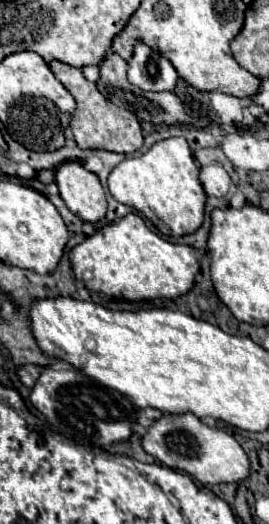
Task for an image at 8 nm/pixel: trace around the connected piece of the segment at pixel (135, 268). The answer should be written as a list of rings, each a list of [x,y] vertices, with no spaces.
[[[128,214],[88,236],[82,244],[72,248],[70,262],[76,280],[88,290],[130,302],[178,298],[194,286],[194,276],[200,270],[200,254],[196,248],[160,238],[138,214]]]

